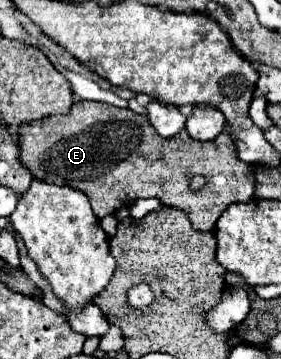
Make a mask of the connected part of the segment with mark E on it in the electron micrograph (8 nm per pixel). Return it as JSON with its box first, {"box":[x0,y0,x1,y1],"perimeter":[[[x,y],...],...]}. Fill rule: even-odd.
{"box":[21,101,255,231],"perimeter":[[[81,101],[75,103],[69,115],[53,115],[41,121],[33,121],[21,127],[21,161],[33,171],[33,177],[55,183],[55,185],[69,185],[77,191],[83,191],[95,215],[99,219],[117,213],[121,207],[133,205],[137,199],[159,197],[167,207],[177,207],[185,211],[197,231],[213,231],[219,215],[231,203],[247,203],[253,199],[255,193],[255,165],[249,165],[239,159],[237,147],[229,133],[221,133],[217,139],[201,143],[187,137],[187,131],[179,131],[175,137],[161,137],[145,115],[133,113],[131,109],[119,109],[107,103],[93,103]],[[195,175],[205,177],[205,185],[197,191],[189,187],[189,181]]]}

